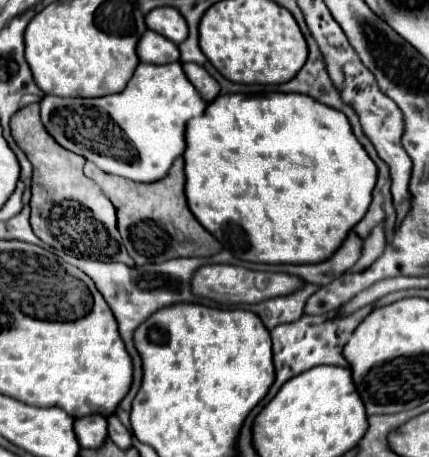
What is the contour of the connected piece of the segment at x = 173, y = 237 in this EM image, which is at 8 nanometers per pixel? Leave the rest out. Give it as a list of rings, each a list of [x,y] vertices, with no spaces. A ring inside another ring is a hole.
[[[179,156],[165,178],[149,184],[131,182],[121,176],[105,174],[95,164],[87,162],[85,172],[111,198],[117,208],[117,222],[123,244],[137,266],[149,262],[165,262],[179,256],[213,256],[223,246],[197,222],[185,200],[185,172],[183,156]]]

